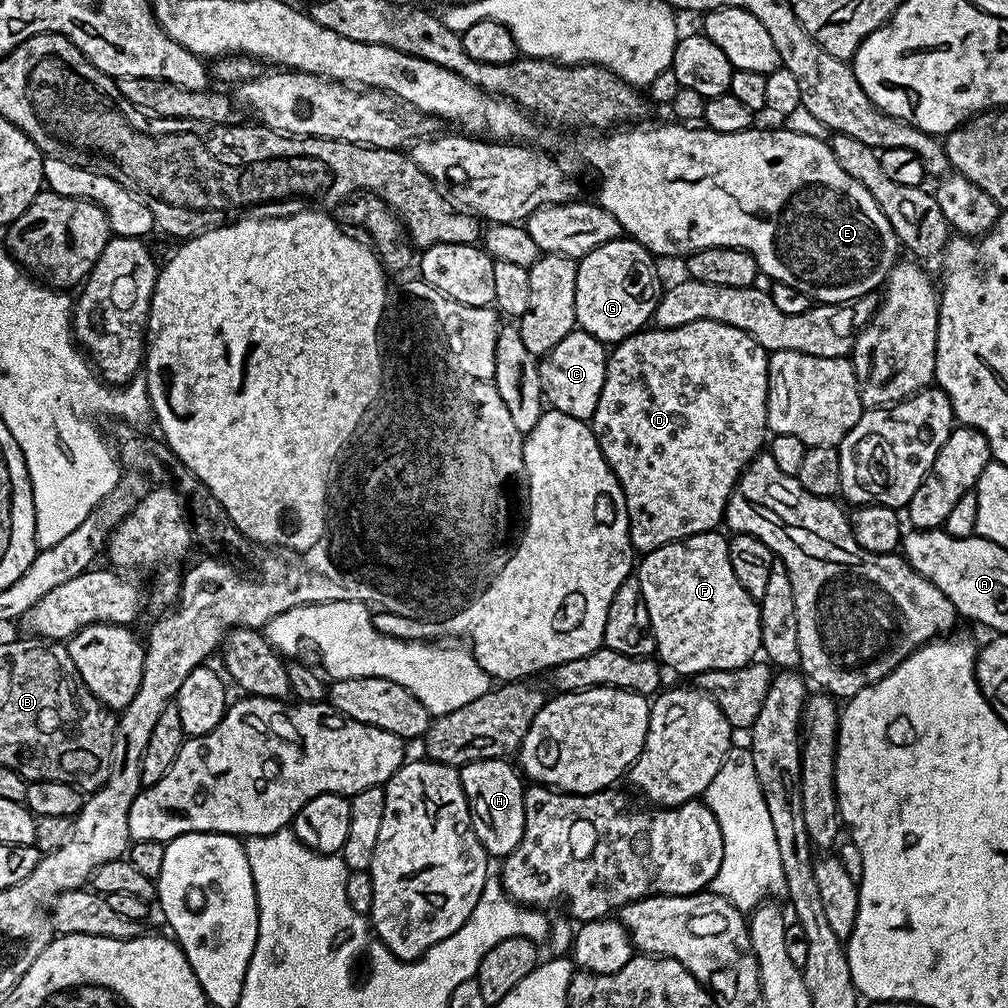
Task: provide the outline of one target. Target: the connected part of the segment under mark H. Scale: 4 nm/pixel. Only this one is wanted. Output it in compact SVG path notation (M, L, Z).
M504 758L479 760L460 768L460 785L468 799L468 809L472 815L472 828L484 849L488 851L489 857L492 858L509 856L518 846L518 842L522 842L524 833L526 784L517 765L515 763L507 764L506 761L507 759Z

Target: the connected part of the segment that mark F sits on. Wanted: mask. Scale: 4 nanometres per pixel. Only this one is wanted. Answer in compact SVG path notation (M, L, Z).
M713 530L710 532L699 532L697 536L689 536L687 540L663 544L661 548L655 548L653 552L647 553L643 557L644 560L639 561L638 579L640 581L640 589L644 595L646 602L646 610L648 611L648 623L650 625L651 639L656 639L656 652L661 665L673 668L676 672L681 672L684 676L695 678L702 672L713 672L714 670L734 670L741 668L747 664L753 663L757 659L758 653L761 651L762 645L760 642L760 605L754 597L748 593L743 586L739 584L738 578L735 576L734 570L731 568L731 560L728 557L729 541L719 536L719 531Z

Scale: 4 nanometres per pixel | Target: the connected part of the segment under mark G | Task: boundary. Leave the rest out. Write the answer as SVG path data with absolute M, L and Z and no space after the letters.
M631 238L611 240L586 255L579 257L576 266L576 323L583 331L586 331L601 342L619 342L627 336L632 336L645 327L647 320L653 319L658 303L658 291L656 292L656 272L652 269L654 257L648 249Z

